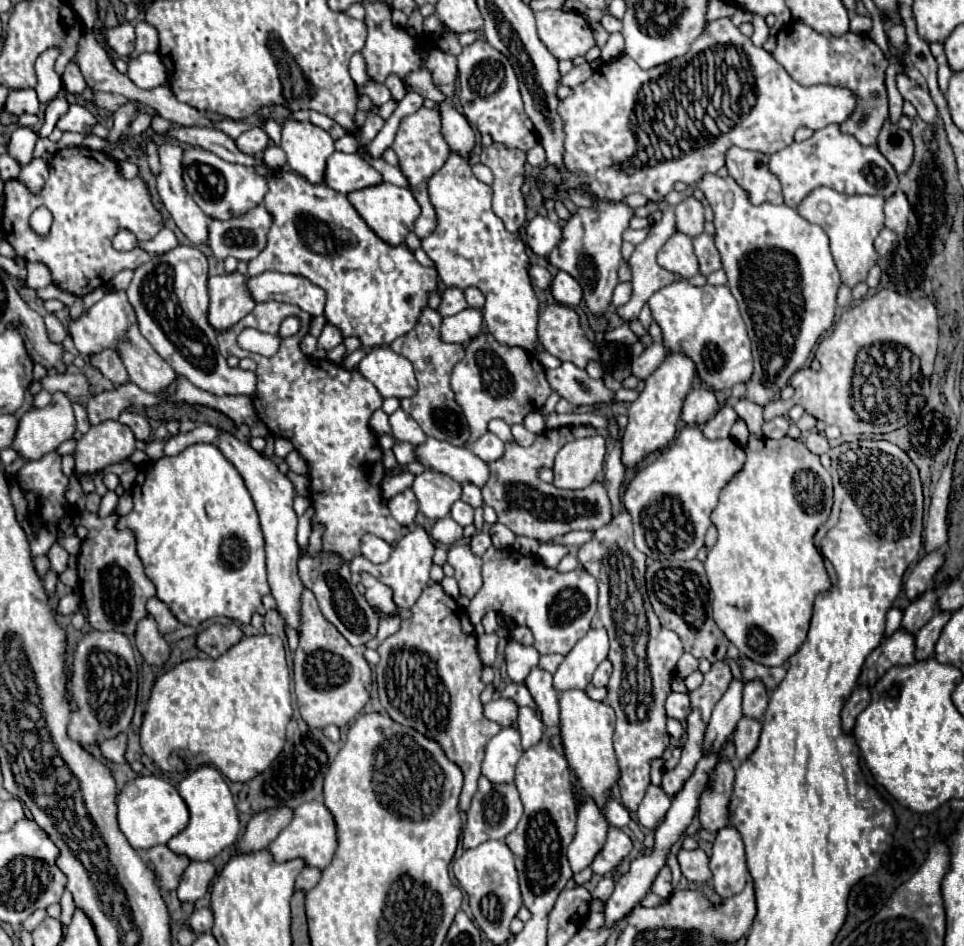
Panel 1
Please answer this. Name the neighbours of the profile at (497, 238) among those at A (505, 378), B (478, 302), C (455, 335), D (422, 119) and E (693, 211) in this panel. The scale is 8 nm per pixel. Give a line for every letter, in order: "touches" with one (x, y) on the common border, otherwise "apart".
A: touches (509, 345)
B: touches (479, 291)
C: touches (483, 320)
D: touches (429, 198)
E: apart

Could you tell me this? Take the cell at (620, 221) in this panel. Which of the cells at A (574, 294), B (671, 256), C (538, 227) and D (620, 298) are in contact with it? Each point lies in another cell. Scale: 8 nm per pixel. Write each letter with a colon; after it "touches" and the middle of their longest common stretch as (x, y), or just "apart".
A: touches (575, 280)
B: apart
C: touches (559, 241)
D: touches (613, 291)

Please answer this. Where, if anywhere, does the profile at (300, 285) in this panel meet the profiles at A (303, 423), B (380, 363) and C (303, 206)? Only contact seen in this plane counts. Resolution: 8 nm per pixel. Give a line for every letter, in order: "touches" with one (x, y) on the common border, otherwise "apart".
A: touches (287, 303)
B: apart
C: touches (297, 275)

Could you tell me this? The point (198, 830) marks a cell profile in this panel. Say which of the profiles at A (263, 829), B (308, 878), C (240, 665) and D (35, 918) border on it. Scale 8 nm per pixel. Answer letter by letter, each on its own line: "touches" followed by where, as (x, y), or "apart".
A: touches (239, 834)
B: apart
C: touches (212, 766)
D: apart

